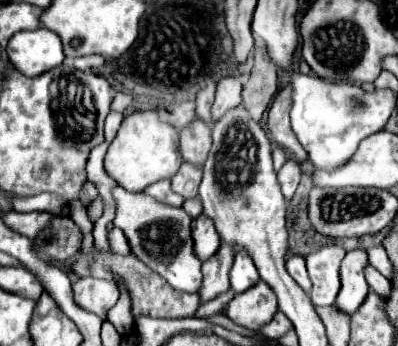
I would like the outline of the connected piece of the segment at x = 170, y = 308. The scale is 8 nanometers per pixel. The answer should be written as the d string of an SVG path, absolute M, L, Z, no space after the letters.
M94 250L94 256L86 256L86 254L80 252L80 258L70 266L70 270L78 278L92 276L92 278L106 278L106 280L112 280L112 282L116 282L116 278L120 278L124 282L126 290L130 292L134 320L138 316L150 316L150 318L192 318L196 314L196 310L200 308L200 304L202 304L198 294L188 294L188 292L174 290L160 274L150 270L144 262L140 262L132 254L120 256L120 254L104 254L104 252Z

